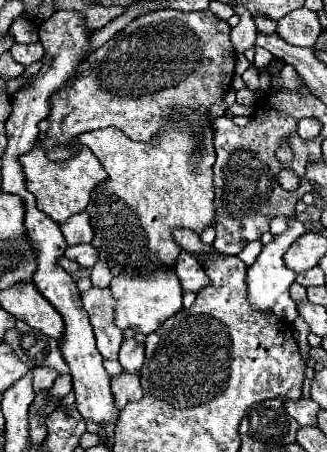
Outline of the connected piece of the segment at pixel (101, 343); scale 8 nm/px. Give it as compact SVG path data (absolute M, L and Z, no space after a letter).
M92 286L90 290L80 294L82 306L88 312L90 324L96 334L96 346L98 352L104 358L118 358L118 350L122 344L122 330L114 324L114 310L116 310L116 300L110 292L110 288L96 288Z

